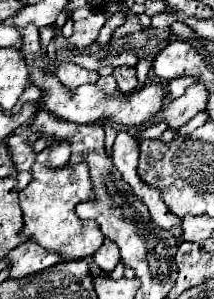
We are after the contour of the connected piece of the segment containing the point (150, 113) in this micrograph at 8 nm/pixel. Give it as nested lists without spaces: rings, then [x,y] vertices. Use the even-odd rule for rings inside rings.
[[[30,60],[30,84],[38,86],[44,92],[44,106],[48,108],[50,114],[62,118],[62,120],[70,120],[76,124],[90,124],[90,122],[112,122],[124,128],[134,128],[134,126],[142,126],[148,124],[156,118],[156,114],[164,108],[166,104],[166,96],[168,90],[164,84],[156,84],[150,82],[144,88],[140,88],[138,92],[120,92],[114,90],[112,96],[104,94],[96,84],[84,84],[76,90],[68,90],[54,74],[48,74],[46,70],[38,68],[36,62]]]

